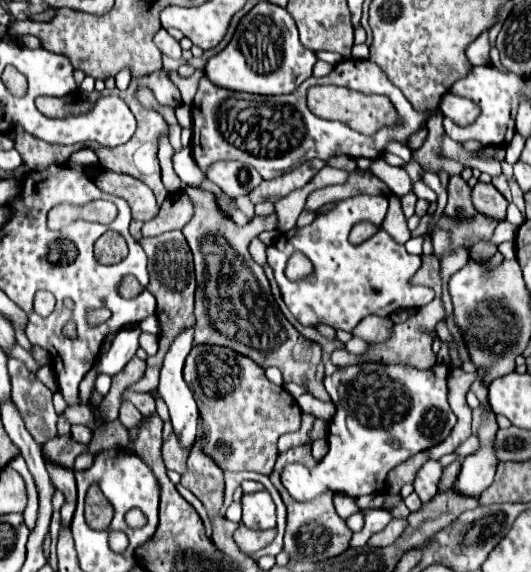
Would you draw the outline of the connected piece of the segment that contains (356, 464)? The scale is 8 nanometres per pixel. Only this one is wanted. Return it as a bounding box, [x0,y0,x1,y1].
[282,362,456,502]

